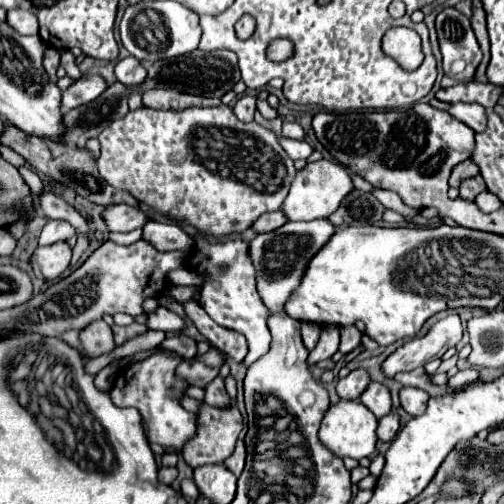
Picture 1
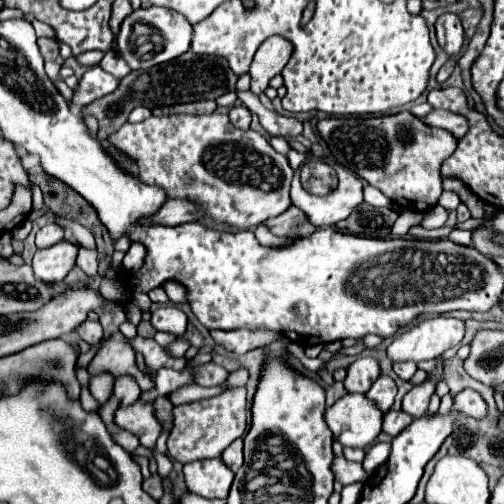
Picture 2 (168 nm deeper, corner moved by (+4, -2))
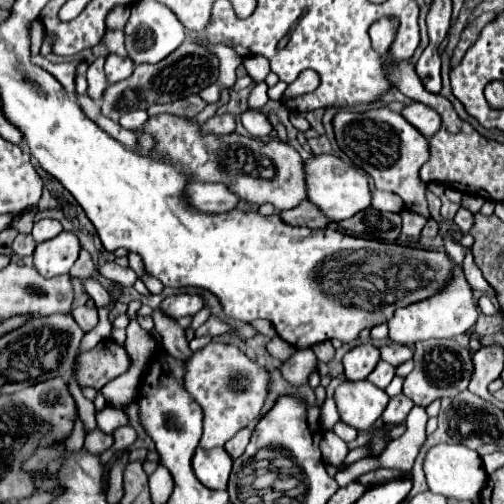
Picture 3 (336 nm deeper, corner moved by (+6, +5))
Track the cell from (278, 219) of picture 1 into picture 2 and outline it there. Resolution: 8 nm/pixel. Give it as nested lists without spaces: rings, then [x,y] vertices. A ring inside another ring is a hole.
[[[290,206],[284,214],[276,216],[276,218],[268,218],[264,222],[272,234],[276,236],[292,236],[292,238],[300,238],[300,236],[308,236],[312,234],[316,228],[308,222],[308,218],[300,212],[300,208]]]

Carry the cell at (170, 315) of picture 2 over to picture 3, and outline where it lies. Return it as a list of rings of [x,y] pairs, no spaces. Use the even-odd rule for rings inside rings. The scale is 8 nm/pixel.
[[[188,293],[166,297],[160,303],[160,311],[166,313],[168,317],[172,317],[172,319],[180,319],[180,317],[186,317],[186,315],[196,315],[202,307],[204,307],[202,297],[188,295]]]

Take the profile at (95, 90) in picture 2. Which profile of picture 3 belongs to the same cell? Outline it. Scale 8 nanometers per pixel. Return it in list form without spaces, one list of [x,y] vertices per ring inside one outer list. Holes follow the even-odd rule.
[[[108,55],[106,57],[104,71],[106,71],[108,83],[118,83],[122,79],[128,79],[132,75],[132,69],[134,69],[134,63],[130,59],[122,59],[118,55]]]

